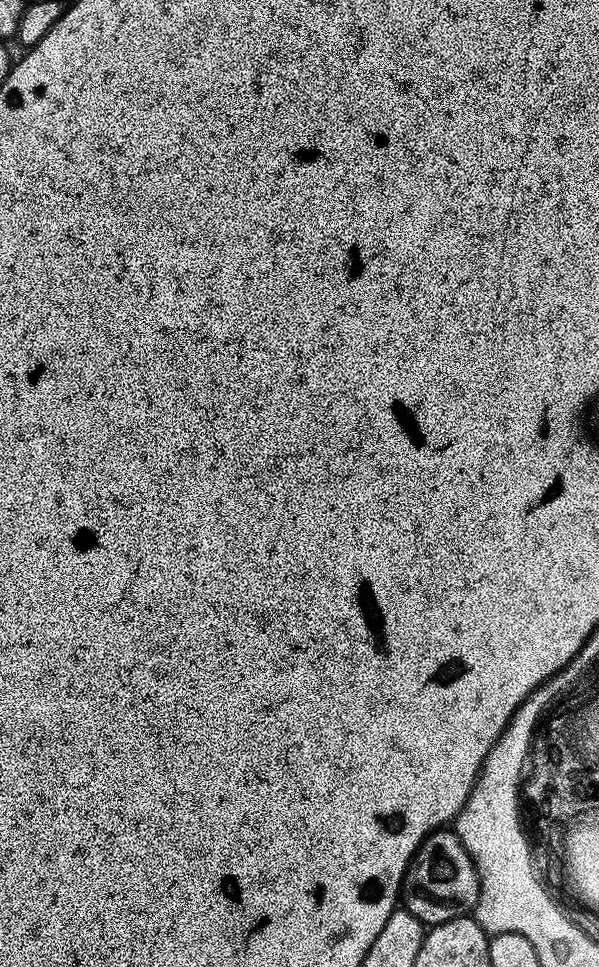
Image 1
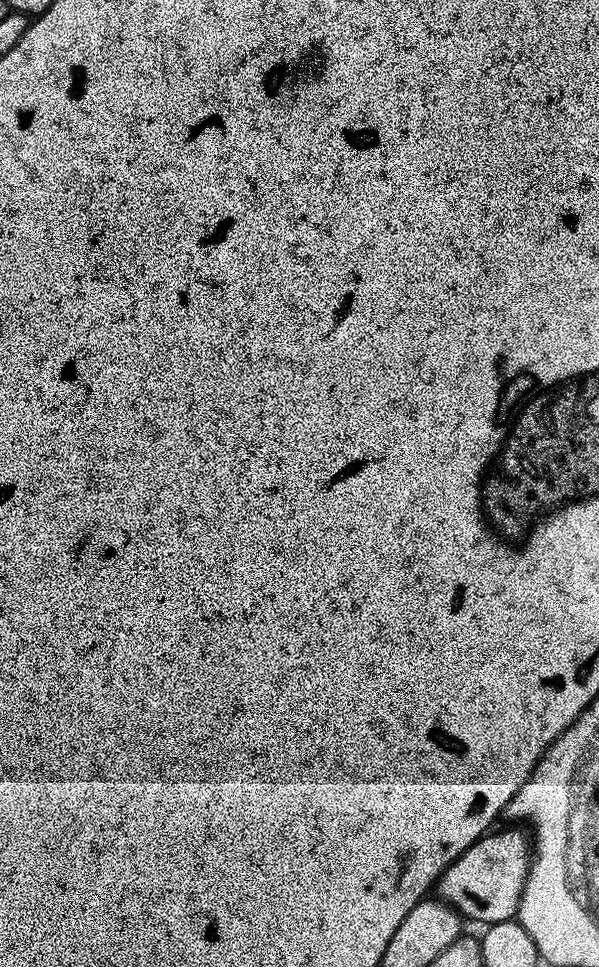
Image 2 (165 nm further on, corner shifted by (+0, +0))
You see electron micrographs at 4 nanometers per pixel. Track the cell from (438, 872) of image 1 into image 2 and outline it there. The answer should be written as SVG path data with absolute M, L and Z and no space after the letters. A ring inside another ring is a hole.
M520 826L508 827L512 828L478 838L478 842L466 849L434 885L439 899L456 909L461 917L481 920L484 926L506 922L519 913L520 899L532 866L534 848L529 833L525 829L524 833Z

